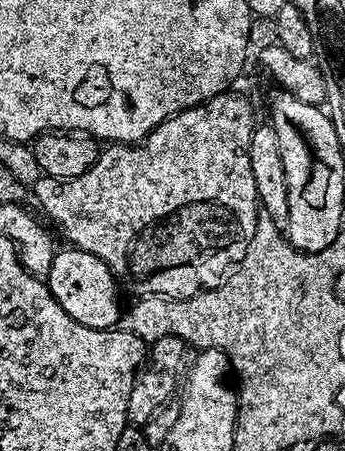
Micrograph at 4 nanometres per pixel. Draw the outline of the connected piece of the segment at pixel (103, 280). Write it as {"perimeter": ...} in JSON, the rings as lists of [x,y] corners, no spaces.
{"perimeter":[[[71,246],[65,249],[59,249],[55,253],[49,268],[46,277],[49,290],[64,308],[64,312],[72,316],[77,323],[101,330],[115,327],[121,319],[122,307],[120,308],[118,302],[119,287],[114,274],[98,256]]]}

